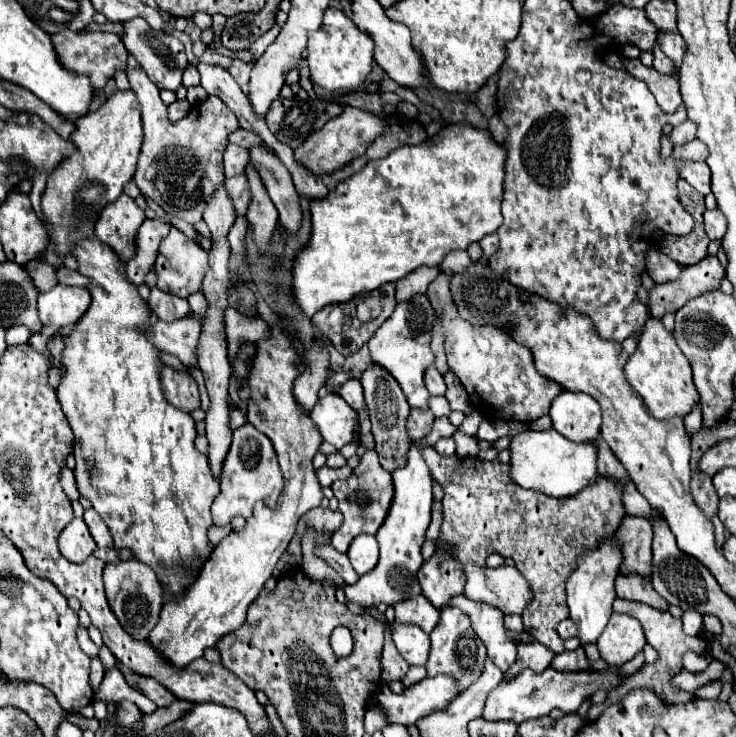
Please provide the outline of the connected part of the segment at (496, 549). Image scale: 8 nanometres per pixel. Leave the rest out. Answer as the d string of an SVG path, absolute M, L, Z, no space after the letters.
M434 447L424 449L424 459L432 471L432 477L444 489L444 499L442 499L444 523L442 523L440 537L436 541L436 549L444 549L454 559L458 559L458 563L478 563L478 557L488 557L490 553L512 557L516 563L516 569L530 583L530 591L534 595L534 599L528 603L528 607L522 613L526 631L530 631L536 641L552 649L555 654L566 651L564 641L556 633L556 625L568 617L566 581L574 573L578 557L584 551L596 549L600 539L606 539L618 531L626 515L624 505L620 503L620 487L616 487L612 479L600 477L592 487L588 487L588 491L582 491L582 495L556 499L540 491L530 491L516 485L510 475L510 463L502 463L498 459L480 461L478 457L474 459L462 459L458 455L442 457L434 451Z

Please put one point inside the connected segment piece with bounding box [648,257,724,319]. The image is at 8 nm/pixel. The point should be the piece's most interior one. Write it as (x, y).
(706, 276)

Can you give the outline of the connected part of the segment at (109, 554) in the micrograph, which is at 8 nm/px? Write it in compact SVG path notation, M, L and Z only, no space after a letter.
M104 547L104 549L96 549L94 555L98 559L102 559L104 563L118 563L118 549L116 547Z

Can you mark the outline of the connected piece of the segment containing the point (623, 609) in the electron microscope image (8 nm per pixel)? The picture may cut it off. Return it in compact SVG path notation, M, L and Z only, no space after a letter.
M616 599L616 601L614 601L614 611L618 611L618 613L628 613L628 615L636 617L636 619L642 623L642 627L644 627L644 631L646 631L646 641L648 641L650 645L654 645L654 649L658 651L658 659L656 659L654 663L644 663L634 675L630 675L628 679L624 679L624 683L622 683L620 687L616 687L612 693L608 693L608 699L606 699L604 703L592 705L590 711L588 711L588 719L594 721L594 719L608 707L608 703L618 701L628 689L634 689L634 687L652 687L652 689L658 693L658 697L664 699L666 703L684 703L684 701L694 699L694 693L686 693L686 691L674 687L674 685L672 685L672 677L678 675L678 673L684 669L682 657L684 657L686 651L694 651L694 653L698 653L698 655L704 655L704 653L706 653L706 649L708 649L706 637L702 637L702 635L696 635L696 637L686 635L686 633L682 631L682 621L680 621L680 619L674 619L670 613L656 611L654 607L644 605L644 603Z

